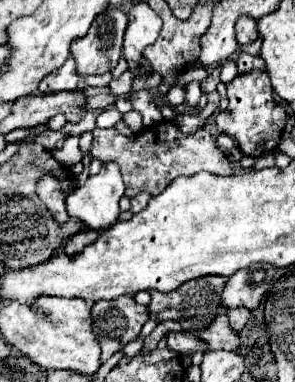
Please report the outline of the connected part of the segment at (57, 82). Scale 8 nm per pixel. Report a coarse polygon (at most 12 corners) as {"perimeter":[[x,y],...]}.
{"perimeter":[[70,58],[40,82],[40,92],[76,90],[80,76]]}

